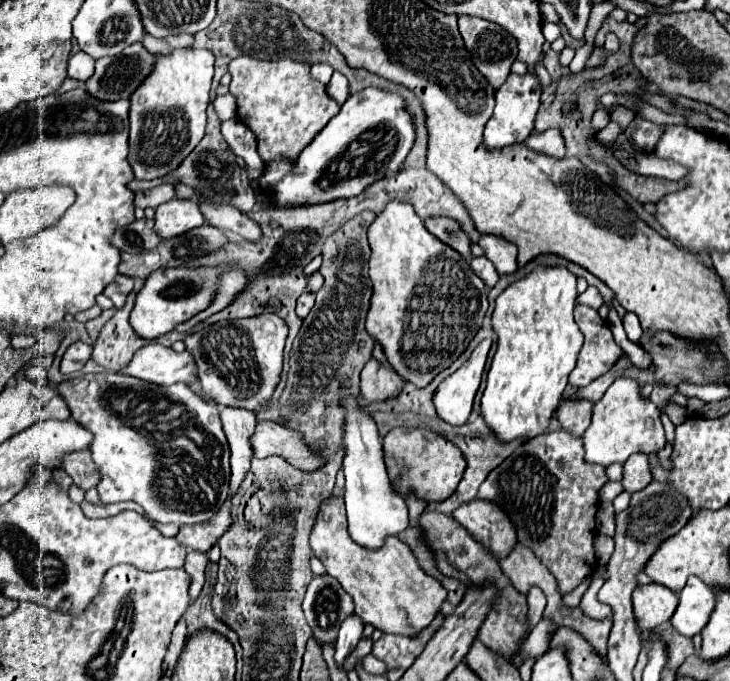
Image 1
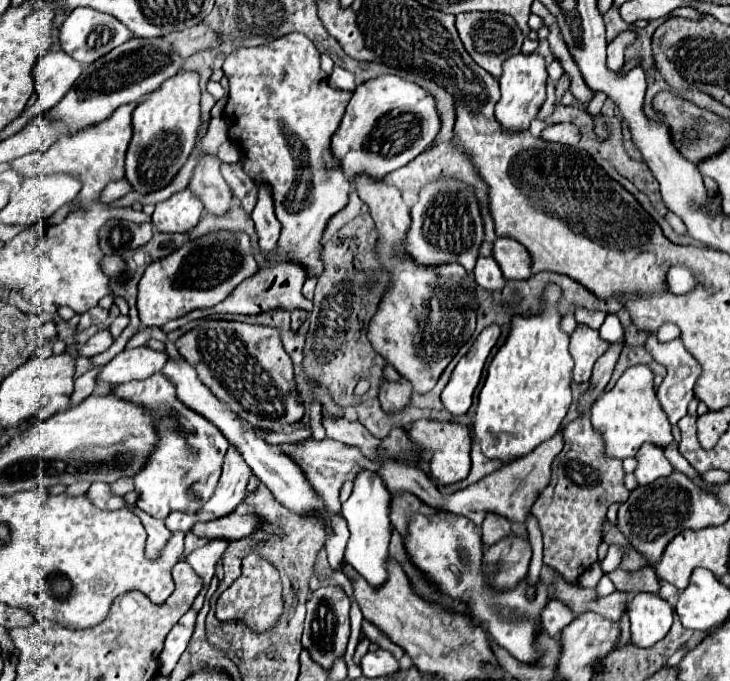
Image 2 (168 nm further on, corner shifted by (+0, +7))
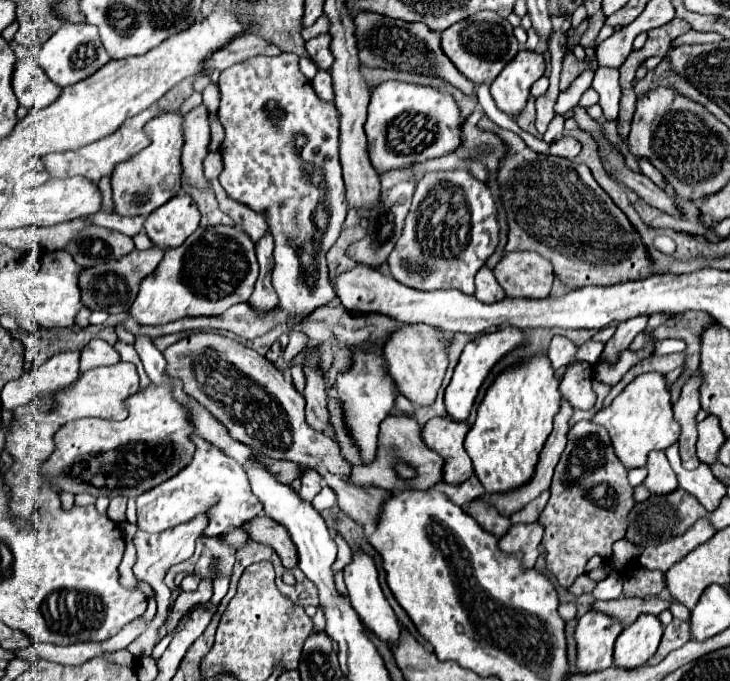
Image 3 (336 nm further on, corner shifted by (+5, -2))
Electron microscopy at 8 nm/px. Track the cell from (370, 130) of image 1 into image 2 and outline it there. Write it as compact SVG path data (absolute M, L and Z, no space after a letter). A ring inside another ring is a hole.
M378 76L354 90L342 122L330 140L330 148L350 182L358 174L370 174L370 178L382 180L388 172L406 166L424 152L432 144L438 128L436 102L426 90L398 76Z

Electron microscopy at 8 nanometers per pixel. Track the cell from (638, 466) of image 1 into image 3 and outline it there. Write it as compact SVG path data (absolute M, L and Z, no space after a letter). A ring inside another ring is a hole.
M651 451L647 459L647 469L649 469L649 475L645 479L645 485L649 487L651 493L667 495L679 489L677 475L665 457L665 451Z

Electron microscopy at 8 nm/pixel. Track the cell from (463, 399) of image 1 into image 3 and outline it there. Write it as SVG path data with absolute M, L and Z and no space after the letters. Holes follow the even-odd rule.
M503 327L495 333L483 333L479 335L475 341L467 343L461 357L459 357L459 363L455 367L455 373L453 373L453 379L451 383L447 385L445 389L445 407L447 407L447 413L451 415L451 419L455 421L465 421L471 413L471 407L475 403L475 397L485 381L485 377L489 375L489 371L493 369L493 365L503 359L509 351L513 351L515 347L519 347L521 343L525 343L525 333L521 329L513 329L513 327Z

